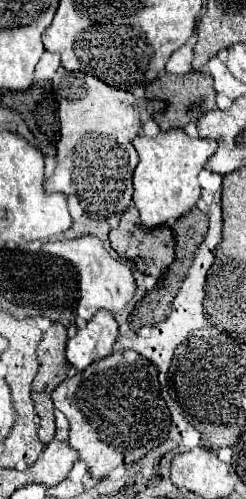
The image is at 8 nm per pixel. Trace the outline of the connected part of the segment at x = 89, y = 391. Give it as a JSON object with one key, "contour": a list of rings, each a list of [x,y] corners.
{"contour":[[[131,349],[113,351],[111,357],[103,357],[91,363],[83,373],[75,373],[73,377],[67,377],[51,393],[51,399],[55,409],[59,409],[69,419],[69,425],[71,425],[69,445],[79,451],[79,459],[87,463],[93,477],[107,477],[115,467],[137,461],[147,451],[161,445],[169,433],[171,415],[161,397],[157,367],[149,359],[141,357]]]}

